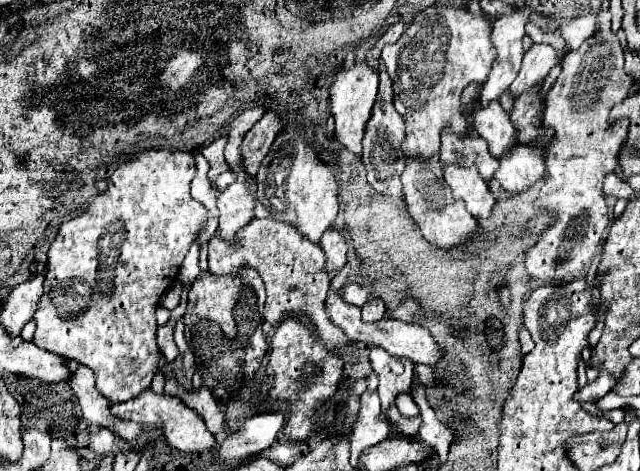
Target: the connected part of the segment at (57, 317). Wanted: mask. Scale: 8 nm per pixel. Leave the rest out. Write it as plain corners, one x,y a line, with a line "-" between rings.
144,151
134,161
122,163
108,179
106,191
100,193
82,215
62,223
50,245
44,295
34,315
34,343
90,367
96,375
96,389
108,399
128,401
140,395
150,387
158,371
160,349
156,343
158,325
154,311
162,293
176,281
178,269
194,243
194,235
206,221
206,209
190,195
194,175
196,161
192,153

